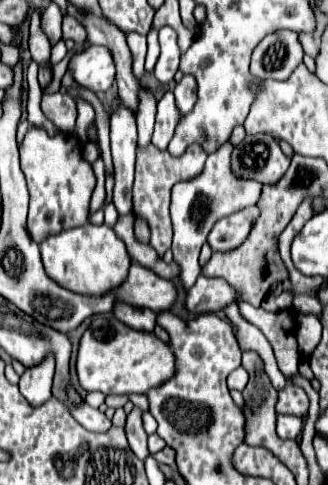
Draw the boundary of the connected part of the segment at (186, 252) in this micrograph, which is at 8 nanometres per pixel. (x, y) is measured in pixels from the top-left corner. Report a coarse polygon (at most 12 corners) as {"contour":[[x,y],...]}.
{"contour":[[233,143],[171,195],[185,289],[215,221],[257,205],[263,183],[231,169]]}

